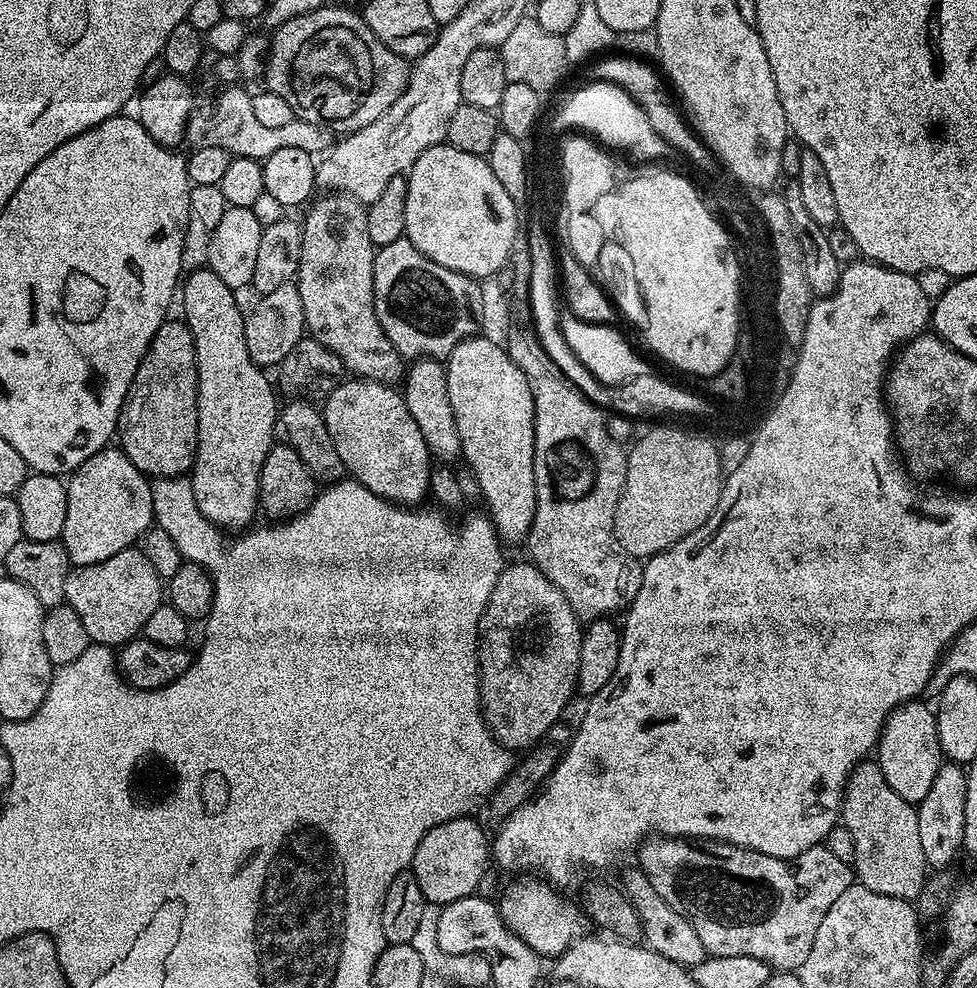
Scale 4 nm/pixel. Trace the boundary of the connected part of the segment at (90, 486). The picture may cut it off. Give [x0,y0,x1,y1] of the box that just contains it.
[62,446,154,565]

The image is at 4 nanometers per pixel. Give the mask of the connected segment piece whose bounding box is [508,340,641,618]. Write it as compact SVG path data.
M520 340L520 344L516 344L516 348L508 351L508 357L526 374L526 378L532 387L532 397L534 398L534 486L536 487L536 509L534 510L532 528L528 531L526 537L528 552L532 555L529 556L531 563L535 564L539 572L546 574L546 578L550 578L550 582L554 582L558 586L558 590L562 590L562 594L566 594L566 602L570 602L570 606L576 611L577 616L581 618L611 617L613 615L611 612L618 611L620 607L623 609L629 603L636 585L640 582L641 573L637 561L616 541L616 536L612 532L614 530L614 514L618 506L618 498L622 494L624 483L626 482L628 458L625 449L619 442L614 441L607 432L605 413L600 413L603 411L593 404L588 397L576 396L576 392L572 392L572 388L568 388L570 382L568 381L568 383L564 384L567 378L556 380L556 376L548 376L548 372L544 372L544 360L540 360L540 356L536 356L536 352L532 352L532 348L528 348L528 344L524 344L524 340Z

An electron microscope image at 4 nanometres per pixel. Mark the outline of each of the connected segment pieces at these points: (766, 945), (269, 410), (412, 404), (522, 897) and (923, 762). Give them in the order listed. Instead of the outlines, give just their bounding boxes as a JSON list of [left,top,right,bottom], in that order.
[[639,836,854,972],[182,266,278,534],[402,358,462,462],[498,878,585,958],[874,699,942,806]]

